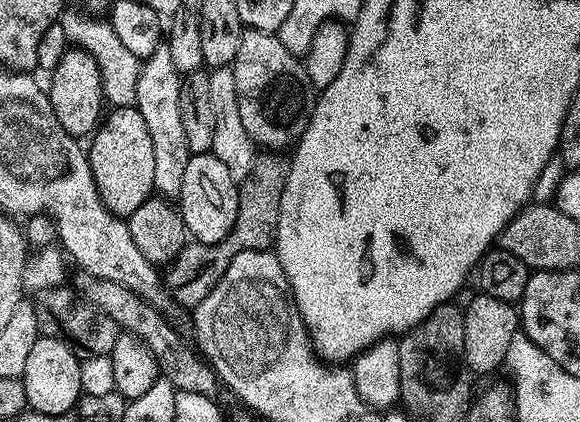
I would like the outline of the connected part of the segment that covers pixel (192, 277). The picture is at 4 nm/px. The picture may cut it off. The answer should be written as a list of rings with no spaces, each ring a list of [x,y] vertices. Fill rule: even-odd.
[[[284,152],[261,153],[252,168],[251,176],[245,182],[239,183],[238,216],[232,231],[216,246],[185,244],[180,255],[167,267],[168,292],[181,307],[195,308],[198,304],[202,304],[202,300],[206,300],[206,296],[214,292],[218,280],[222,280],[226,268],[230,268],[238,252],[273,249],[289,161],[289,155]]]

